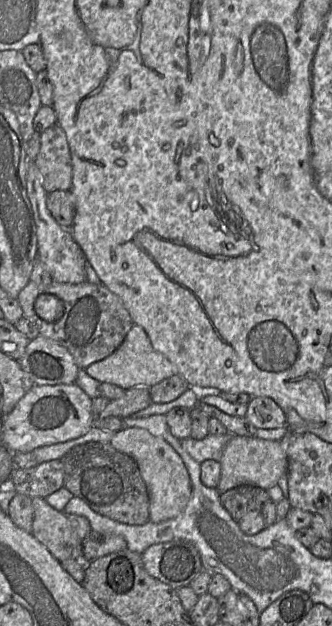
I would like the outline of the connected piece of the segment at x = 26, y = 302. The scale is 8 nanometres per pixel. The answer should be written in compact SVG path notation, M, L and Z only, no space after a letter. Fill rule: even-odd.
M53 280L48 286L38 286L34 282L29 282L20 291L17 300L23 310L23 316L36 324L40 335L67 348L76 365L84 370L92 363L111 355L122 344L134 325L129 312L116 294L105 285L87 281L71 284ZM42 293L53 294L63 303L64 313L58 321L47 322L37 315L34 304Z

